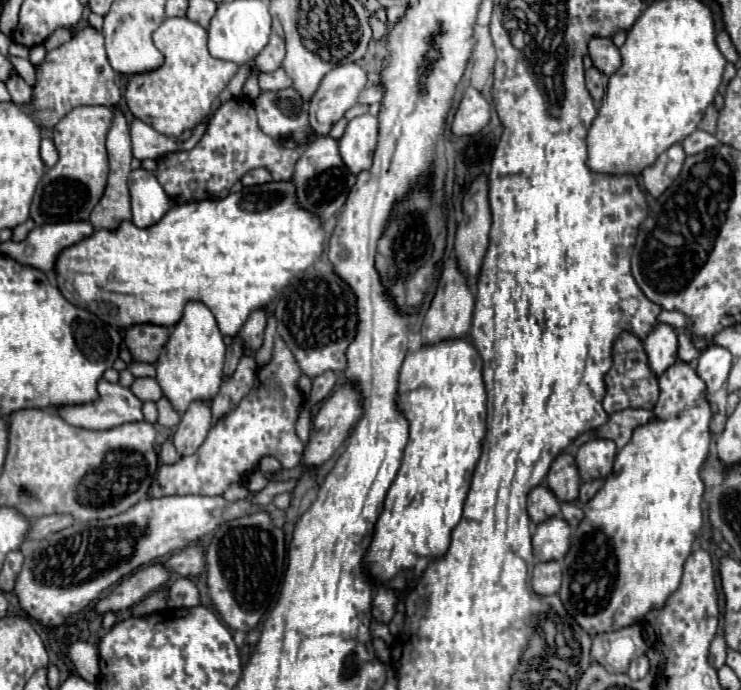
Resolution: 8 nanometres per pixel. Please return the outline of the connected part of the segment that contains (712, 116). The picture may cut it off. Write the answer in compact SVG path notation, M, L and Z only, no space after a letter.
M710 106L710 108L706 110L702 122L698 124L698 128L704 130L704 132L708 132L708 134L714 134L714 130L716 130L716 118L718 118L718 112L714 110L714 106Z

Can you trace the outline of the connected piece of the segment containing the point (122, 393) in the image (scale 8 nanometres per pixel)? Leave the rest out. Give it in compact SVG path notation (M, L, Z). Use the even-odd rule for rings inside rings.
M100 380L98 394L100 398L96 402L82 406L64 406L58 410L58 414L68 424L86 430L108 430L126 422L144 420L142 400L136 398L130 388Z

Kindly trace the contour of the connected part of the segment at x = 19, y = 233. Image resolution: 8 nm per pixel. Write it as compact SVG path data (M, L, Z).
M26 220L24 224L18 224L18 226L12 230L12 240L14 240L14 242L22 242L32 228L34 228L34 222L32 222L32 220Z

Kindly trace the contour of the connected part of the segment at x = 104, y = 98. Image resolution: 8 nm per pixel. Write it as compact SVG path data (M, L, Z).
M92 26L76 32L70 42L46 52L46 58L34 66L36 84L32 88L32 98L28 104L20 106L30 112L30 118L38 124L42 132L52 132L52 128L76 106L116 106L120 100L120 90L114 82L114 70L106 58L104 38Z

